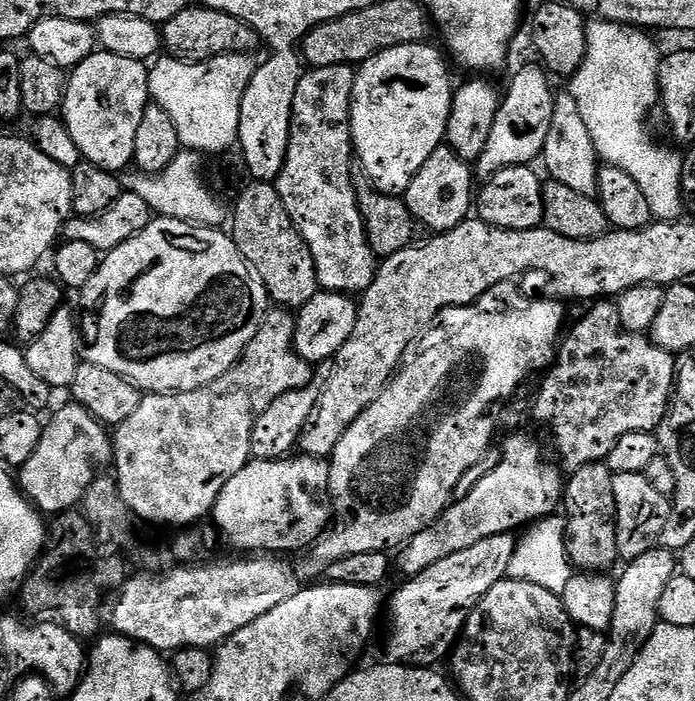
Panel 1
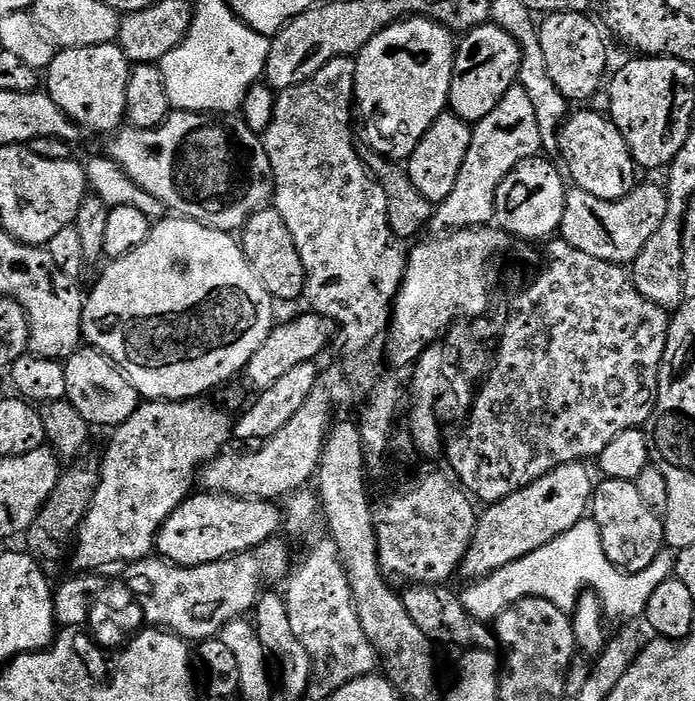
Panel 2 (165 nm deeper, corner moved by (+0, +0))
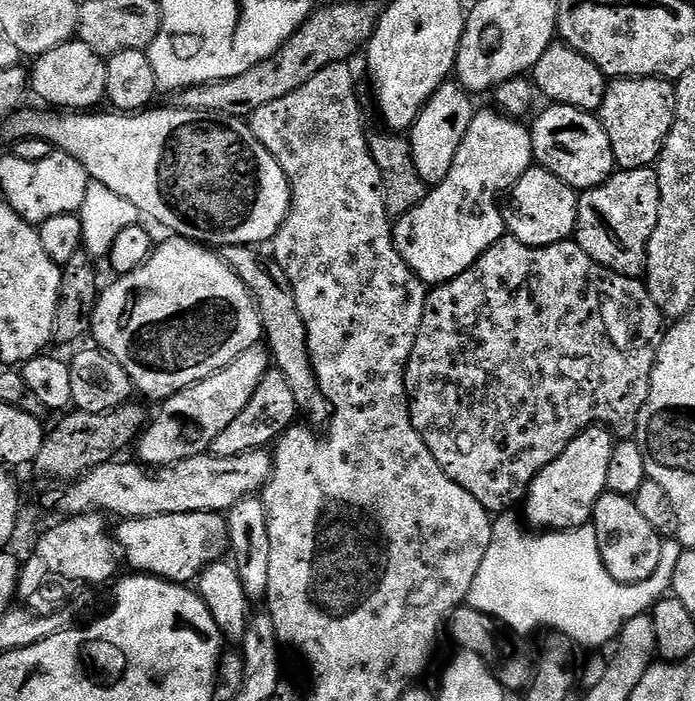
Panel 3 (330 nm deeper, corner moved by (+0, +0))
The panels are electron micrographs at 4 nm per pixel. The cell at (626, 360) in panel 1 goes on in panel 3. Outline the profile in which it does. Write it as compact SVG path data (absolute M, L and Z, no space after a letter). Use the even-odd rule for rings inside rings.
M511 238L502 239L483 252L474 266L458 274L458 278L433 287L425 295L422 326L408 359L408 368L404 371L412 425L414 430L418 430L422 442L426 442L430 454L434 454L438 466L442 466L442 470L458 482L458 486L474 494L489 513L515 509L525 499L532 479L558 459L566 446L570 446L570 442L574 442L574 438L582 435L587 428L607 426L620 438L628 438L635 433L636 419L640 417L642 406L646 406L646 398L650 394L652 371L665 331L666 317L660 313L658 306L654 306L647 283L635 276L611 272L606 266L594 262L594 258L585 254L575 239L569 238L545 248L531 248Z

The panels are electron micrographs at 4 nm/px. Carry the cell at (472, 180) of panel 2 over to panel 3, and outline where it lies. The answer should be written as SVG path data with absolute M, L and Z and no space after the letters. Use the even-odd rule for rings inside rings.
M491 110L492 112L477 111L473 115L470 122L470 130L466 130L466 138L462 138L462 146L458 146L458 154L454 154L454 166L450 166L450 174L446 174L446 178L439 186L433 187L425 200L418 206L414 206L414 210L410 210L405 216L399 217L394 224L394 235L396 238L396 249L398 254L402 254L402 258L406 262L406 266L410 266L410 270L420 280L423 280L425 285L439 286L447 284L449 280L458 278L458 274L462 274L470 266L474 266L474 262L478 262L478 258L486 250L490 250L490 246L494 246L500 240L505 239L506 225L504 222L504 214L502 204L496 201L496 192L501 194L507 193L518 182L518 178L522 178L522 174L526 174L528 168L533 167L534 159L532 153L532 133L519 119L506 116L499 110Z

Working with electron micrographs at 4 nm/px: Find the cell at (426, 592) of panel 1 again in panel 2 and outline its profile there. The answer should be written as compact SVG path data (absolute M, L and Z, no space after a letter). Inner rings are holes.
M566 463L543 475L537 482L510 494L497 504L487 505L479 513L472 545L460 563L459 575L475 582L501 570L516 559L541 549L585 519L594 491L592 480L583 463Z

